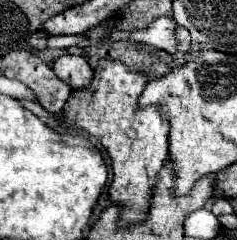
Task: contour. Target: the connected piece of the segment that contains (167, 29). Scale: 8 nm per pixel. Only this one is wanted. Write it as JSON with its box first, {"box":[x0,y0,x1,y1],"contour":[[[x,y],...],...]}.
{"box":[111,18,177,52],"contour":[[[159,18],[147,26],[147,30],[137,30],[137,32],[115,32],[111,36],[113,40],[121,38],[131,38],[139,40],[145,44],[151,44],[155,48],[167,50],[167,52],[177,52],[177,40],[175,40],[175,22],[171,18]]]}

